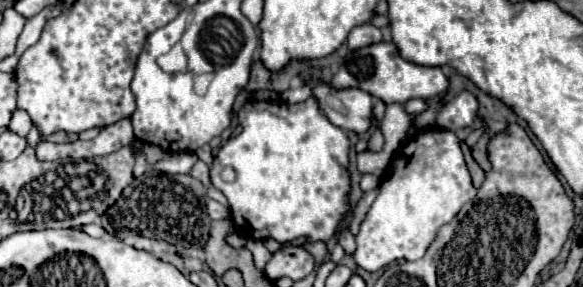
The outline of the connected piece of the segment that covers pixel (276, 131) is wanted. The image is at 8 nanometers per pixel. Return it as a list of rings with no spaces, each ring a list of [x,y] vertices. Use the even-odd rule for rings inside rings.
[[[313,97],[295,105],[283,101],[247,101],[239,111],[239,125],[243,131],[223,143],[211,167],[213,187],[219,189],[231,205],[231,221],[239,227],[235,231],[245,239],[273,237],[281,243],[295,241],[299,237],[309,237],[311,241],[331,239],[343,213],[349,209],[349,139],[345,131],[321,115]],[[227,165],[237,173],[233,183],[225,183],[221,179],[221,169]]]

